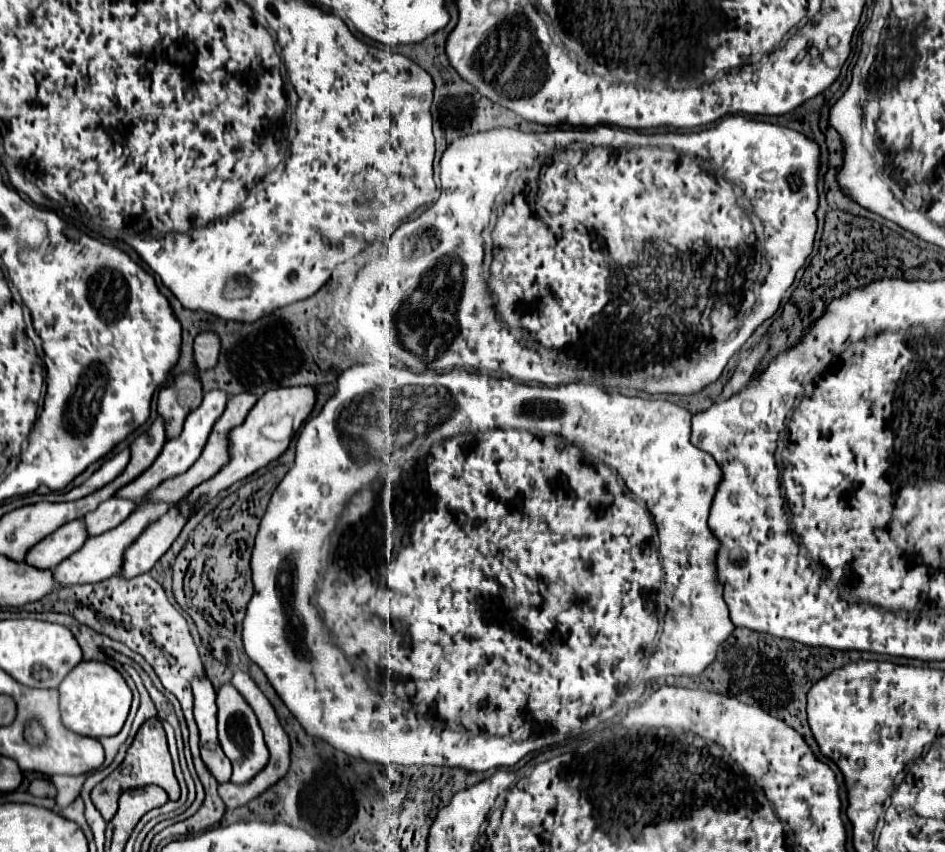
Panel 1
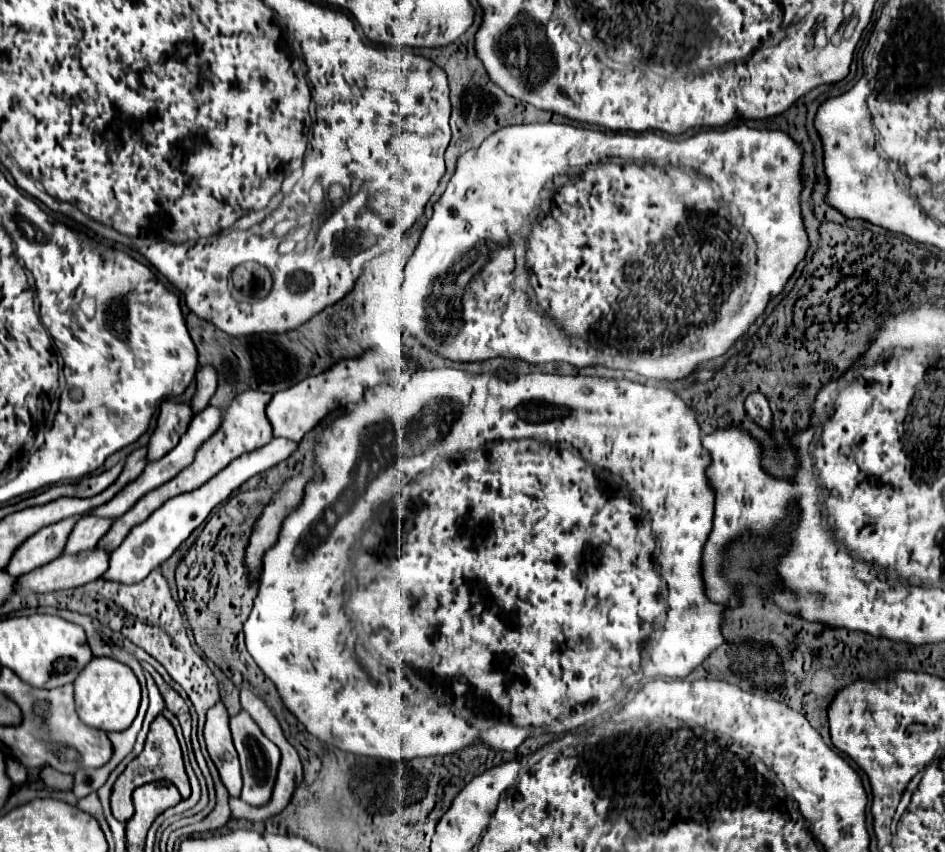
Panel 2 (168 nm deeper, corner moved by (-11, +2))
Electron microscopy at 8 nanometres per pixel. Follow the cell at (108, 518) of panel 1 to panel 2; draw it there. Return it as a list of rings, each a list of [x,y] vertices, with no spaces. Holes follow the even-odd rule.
[[[84,515],[78,519],[64,553],[78,553],[84,549],[92,549],[98,545],[98,541],[108,533],[108,527],[112,527],[116,519],[106,519],[106,517],[96,517],[96,515]]]

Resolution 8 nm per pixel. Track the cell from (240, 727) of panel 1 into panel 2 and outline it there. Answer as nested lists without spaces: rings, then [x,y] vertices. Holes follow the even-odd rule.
[[[244,709],[238,715],[230,717],[230,729],[232,729],[234,747],[242,763],[244,787],[240,797],[250,805],[266,805],[272,795],[272,787],[274,787],[278,763],[280,763],[280,749],[262,733],[262,729],[256,725],[256,721],[252,721],[252,717],[248,717],[248,713],[244,713]]]

